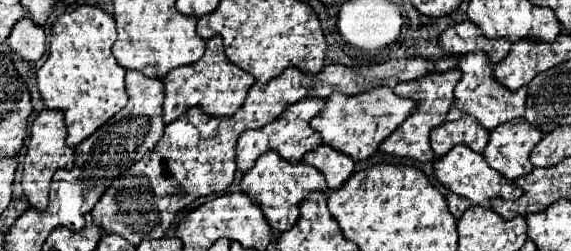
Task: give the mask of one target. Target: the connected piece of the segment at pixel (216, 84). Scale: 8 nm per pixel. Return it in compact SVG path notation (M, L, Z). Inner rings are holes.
M211 37L207 41L205 55L199 63L193 63L191 67L179 67L165 75L163 79L165 83L163 121L165 123L179 119L191 107L201 107L205 113L213 117L229 117L243 105L249 87L255 83L255 77L225 57L227 55L223 51L223 37Z

